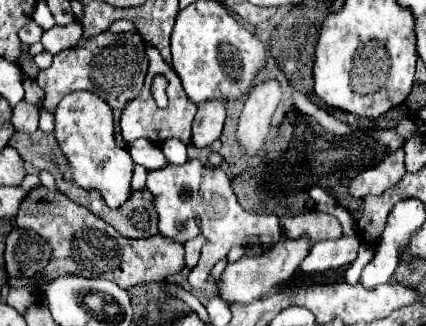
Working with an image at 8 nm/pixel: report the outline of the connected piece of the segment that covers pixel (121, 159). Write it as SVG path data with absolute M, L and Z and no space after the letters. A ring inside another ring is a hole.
M66 95L56 107L54 121L56 121L56 129L54 129L56 141L60 145L60 151L68 159L68 167L70 167L70 175L66 175L66 177L86 191L90 191L90 189L100 191L100 195L104 197L108 207L112 207L112 209L122 207L132 195L130 181L132 181L132 173L134 173L134 161L132 161L128 149L120 147L114 141L114 115L112 115L110 105L104 99L100 99L98 95Z

